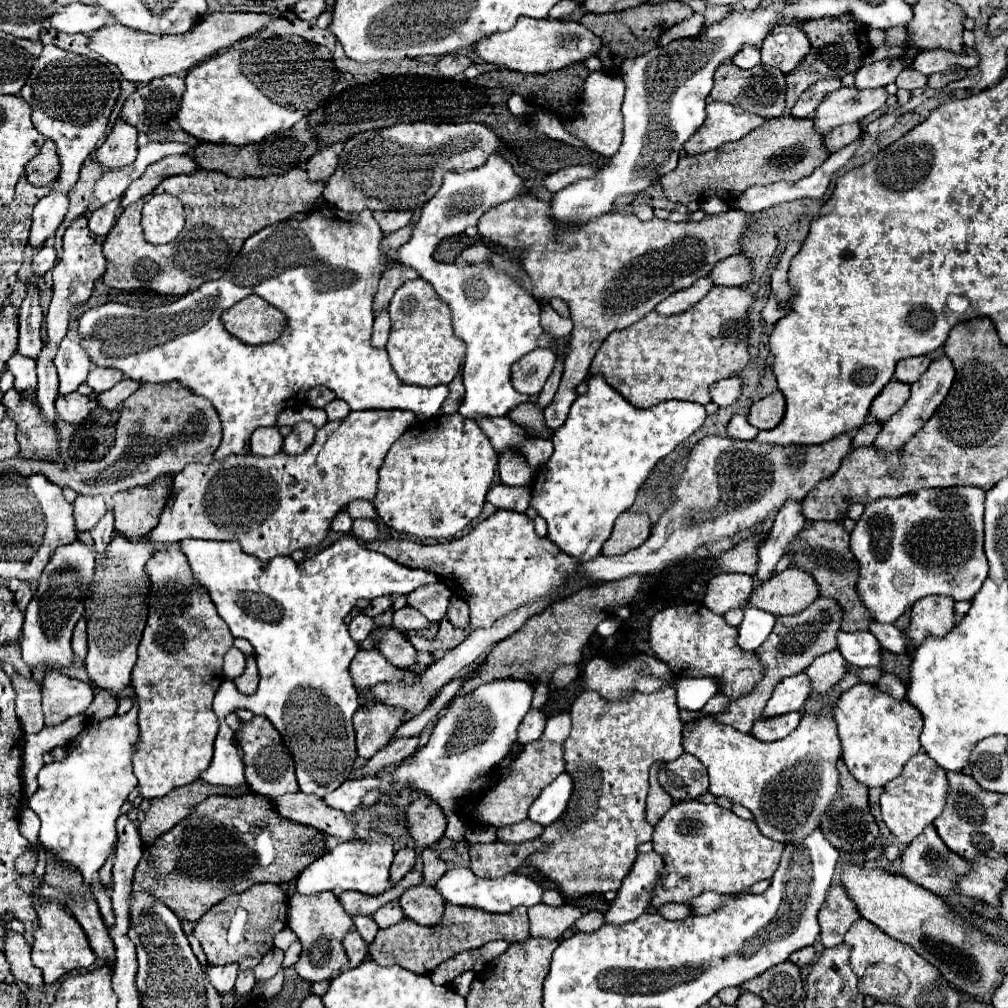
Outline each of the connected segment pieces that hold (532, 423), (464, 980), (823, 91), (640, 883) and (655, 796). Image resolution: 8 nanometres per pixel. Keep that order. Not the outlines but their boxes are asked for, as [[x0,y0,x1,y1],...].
[[508,402,552,438],[452,970,474,996],[792,78,842,118],[604,852,664,924],[646,764,674,826]]

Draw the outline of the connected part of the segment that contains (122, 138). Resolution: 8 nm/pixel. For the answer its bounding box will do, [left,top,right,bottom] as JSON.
[96,120,136,170]

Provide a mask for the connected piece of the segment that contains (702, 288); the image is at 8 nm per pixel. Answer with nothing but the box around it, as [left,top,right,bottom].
[656,278,714,316]

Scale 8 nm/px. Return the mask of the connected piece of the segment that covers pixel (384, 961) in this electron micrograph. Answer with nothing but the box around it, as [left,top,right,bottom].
[370,906,530,974]

